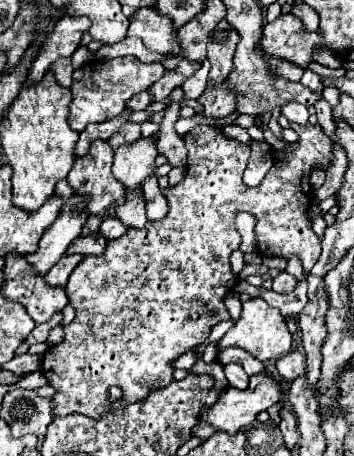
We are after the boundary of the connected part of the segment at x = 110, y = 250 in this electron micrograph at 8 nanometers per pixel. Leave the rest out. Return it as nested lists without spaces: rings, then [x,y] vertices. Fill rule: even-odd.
[[[206,123],[196,125],[194,129],[190,129],[190,131],[184,135],[184,143],[186,143],[186,147],[188,147],[188,165],[186,165],[188,171],[186,171],[186,177],[184,177],[174,189],[166,189],[166,191],[164,191],[164,197],[166,197],[168,203],[170,203],[170,211],[168,211],[166,219],[162,219],[162,221],[148,221],[146,227],[142,227],[142,229],[128,229],[128,233],[122,235],[120,239],[108,241],[108,247],[106,247],[104,255],[100,255],[100,257],[96,257],[96,255],[86,255],[86,257],[78,263],[78,267],[72,271],[72,275],[70,275],[70,279],[68,279],[68,285],[66,285],[66,295],[68,295],[72,307],[76,309],[76,317],[74,317],[74,321],[72,321],[70,325],[64,327],[64,333],[66,333],[66,335],[64,335],[64,341],[62,341],[60,345],[50,347],[50,349],[44,353],[44,357],[42,357],[42,369],[40,369],[42,375],[44,375],[44,377],[50,381],[50,385],[56,389],[56,395],[54,395],[54,399],[52,399],[52,401],[54,401],[54,407],[52,407],[52,415],[54,415],[54,417],[62,417],[62,415],[70,415],[70,413],[80,413],[80,415],[86,415],[86,417],[90,417],[90,419],[100,419],[102,415],[106,415],[108,411],[112,411],[112,409],[116,409],[116,407],[126,407],[126,405],[130,405],[130,403],[136,403],[138,399],[146,399],[150,393],[158,391],[160,387],[166,387],[166,385],[170,385],[170,383],[174,381],[174,377],[172,377],[172,373],[174,373],[174,361],[176,361],[182,353],[186,353],[188,349],[192,349],[192,347],[196,347],[196,345],[200,345],[200,343],[206,343],[206,339],[208,339],[208,335],[210,335],[210,329],[212,329],[218,321],[230,319],[230,315],[228,315],[228,311],[226,311],[226,307],[224,307],[224,303],[222,303],[222,297],[224,297],[224,295],[236,285],[236,281],[238,281],[236,275],[232,273],[228,257],[230,257],[230,253],[236,251],[238,245],[240,245],[240,233],[238,233],[238,229],[236,229],[236,215],[238,215],[240,211],[252,213],[252,215],[256,217],[256,227],[254,227],[254,231],[256,231],[257,248],[262,256],[272,257],[278,255],[278,257],[290,259],[292,255],[296,255],[296,257],[302,261],[304,271],[310,273],[310,269],[312,269],[312,267],[316,265],[316,261],[318,261],[320,241],[322,241],[322,239],[314,235],[314,231],[312,231],[312,227],[310,227],[310,221],[308,221],[308,217],[306,217],[306,211],[310,209],[310,201],[312,201],[312,187],[310,187],[308,179],[310,179],[310,169],[312,169],[314,165],[326,169],[326,163],[330,163],[330,139],[326,139],[326,135],[322,133],[322,127],[320,127],[320,125],[310,125],[310,123],[308,123],[308,125],[296,125],[296,123],[292,123],[290,127],[300,135],[298,143],[288,145],[288,151],[284,153],[284,159],[282,159],[282,161],[276,161],[276,163],[272,165],[272,169],[268,171],[268,175],[262,179],[260,187],[246,187],[244,181],[242,181],[242,173],[244,173],[244,167],[246,167],[248,145],[242,145],[242,143],[238,143],[238,141],[234,141],[234,139],[228,139],[218,125],[206,125]],[[110,387],[120,387],[120,389],[122,389],[122,397],[116,399],[116,401],[110,401],[110,397],[108,397]]]

